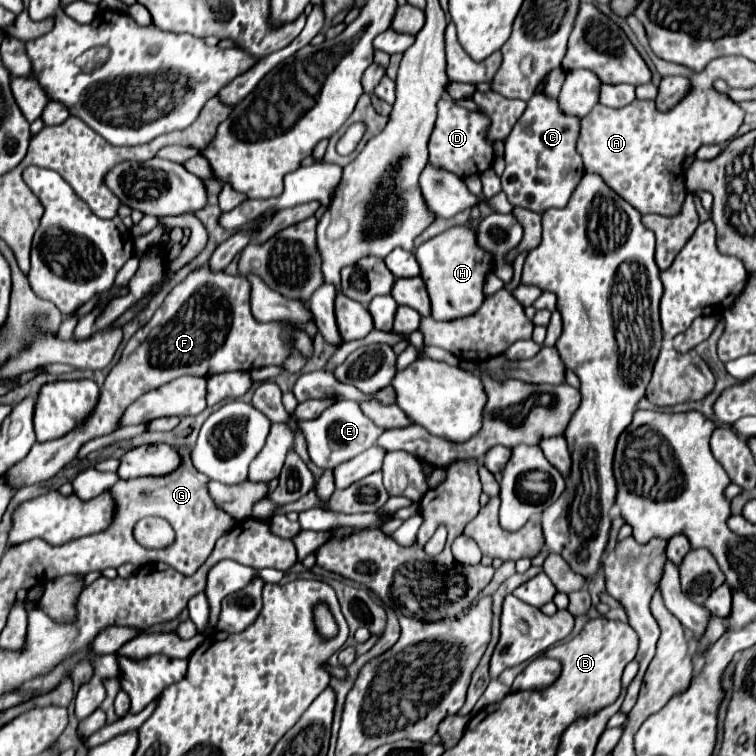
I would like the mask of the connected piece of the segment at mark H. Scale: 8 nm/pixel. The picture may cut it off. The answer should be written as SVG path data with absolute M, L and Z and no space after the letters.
M454 226L416 248L416 260L422 268L422 278L430 292L432 316L438 320L462 318L464 312L474 312L484 302L484 282L494 272L494 256L478 244L478 234L472 226Z

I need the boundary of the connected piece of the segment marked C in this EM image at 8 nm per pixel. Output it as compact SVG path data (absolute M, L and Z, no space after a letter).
M540 92L528 100L528 106L510 136L506 138L506 170L502 174L502 190L512 206L522 206L534 212L548 208L564 208L584 176L584 162L576 150L580 136L580 118L564 114L558 98Z

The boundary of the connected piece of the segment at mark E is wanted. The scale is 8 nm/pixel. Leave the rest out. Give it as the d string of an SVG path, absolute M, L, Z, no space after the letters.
M340 400L338 404L328 406L316 420L308 420L300 424L306 444L308 444L308 454L310 460L320 466L322 470L334 470L338 464L362 454L370 446L376 444L378 436L384 432L378 428L370 418L364 416L360 406L352 400Z

